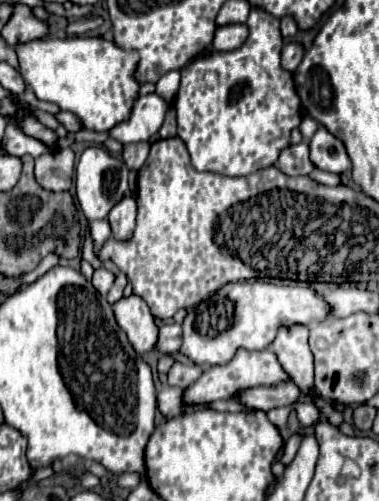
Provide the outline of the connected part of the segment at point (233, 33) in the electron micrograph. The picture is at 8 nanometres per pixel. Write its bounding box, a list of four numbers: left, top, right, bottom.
[214,24,248,52]

